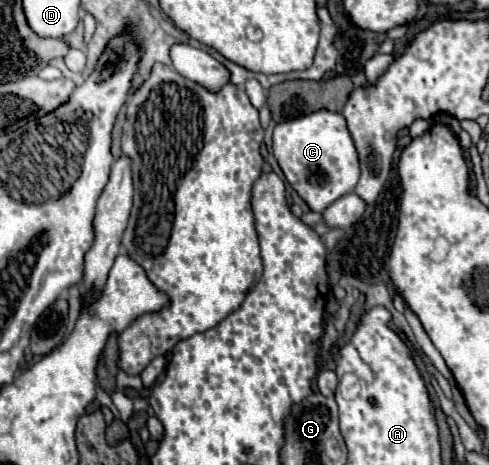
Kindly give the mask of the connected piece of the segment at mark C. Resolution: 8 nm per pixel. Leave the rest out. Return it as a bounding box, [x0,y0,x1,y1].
[273,111,359,211]

